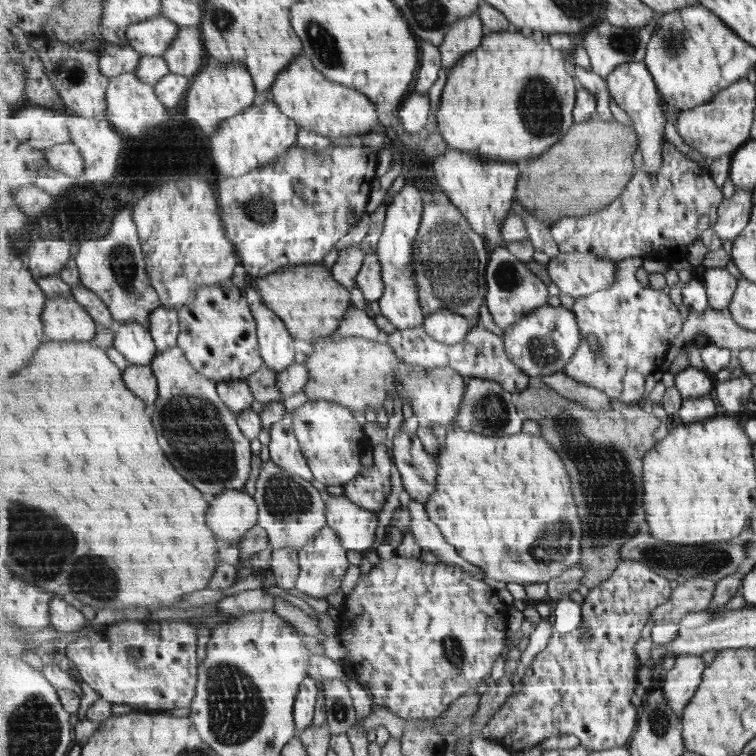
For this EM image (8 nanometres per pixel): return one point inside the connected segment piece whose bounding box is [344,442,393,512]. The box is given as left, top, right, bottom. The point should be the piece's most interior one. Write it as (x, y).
(370, 490)

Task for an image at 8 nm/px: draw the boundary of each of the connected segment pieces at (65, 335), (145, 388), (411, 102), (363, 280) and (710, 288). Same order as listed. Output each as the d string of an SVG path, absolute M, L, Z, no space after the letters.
M75 296L47 298L43 312L45 334L55 342L92 342L95 320Z
M128 363L124 370L126 384L141 400L149 406L149 414L153 416L156 400L159 398L158 378L155 376L152 365L133 365Z
M415 91L409 92L404 104L398 110L398 117L403 122L403 126L411 133L423 134L425 126L429 122L431 104L429 96L421 95Z
M377 252L365 256L364 265L357 277L357 285L366 301L378 301L385 292L383 266Z
M712 268L703 274L703 281L710 307L715 310L730 309L739 280L726 269Z

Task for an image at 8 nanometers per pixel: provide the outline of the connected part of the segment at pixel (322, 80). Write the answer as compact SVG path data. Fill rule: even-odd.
M297 56L297 62L292 61L289 68L277 76L276 84L269 93L281 110L296 120L300 128L313 130L332 139L369 134L380 126L377 116L379 110L371 99L356 89L329 80L307 56Z

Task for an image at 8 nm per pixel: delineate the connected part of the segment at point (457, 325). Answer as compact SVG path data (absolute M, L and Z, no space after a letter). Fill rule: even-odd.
M442 309L427 314L424 320L425 330L437 341L454 345L465 340L472 328L472 318Z

